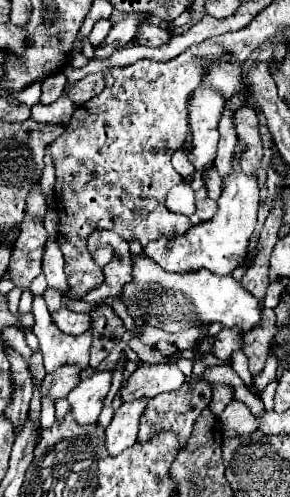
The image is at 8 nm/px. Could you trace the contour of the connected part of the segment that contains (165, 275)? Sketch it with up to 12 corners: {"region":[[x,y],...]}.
{"region":[[133,258],[121,300],[165,332],[259,324],[231,276]]}

